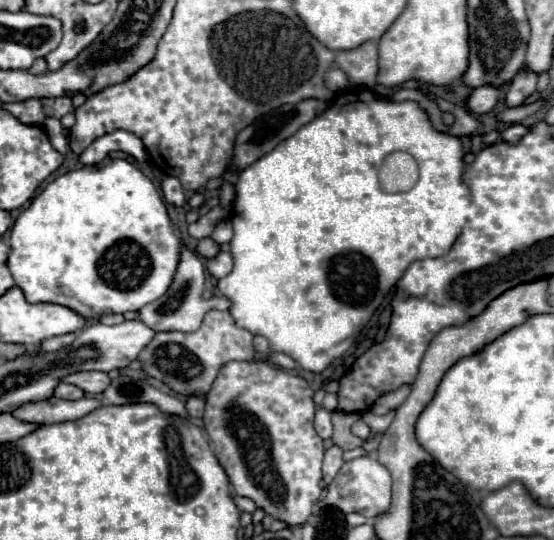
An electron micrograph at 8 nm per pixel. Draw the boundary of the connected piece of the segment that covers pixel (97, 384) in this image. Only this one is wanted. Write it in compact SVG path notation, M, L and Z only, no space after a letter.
M76 372L76 374L66 374L64 378L60 378L60 382L74 384L86 394L100 394L110 384L110 378L106 372Z

